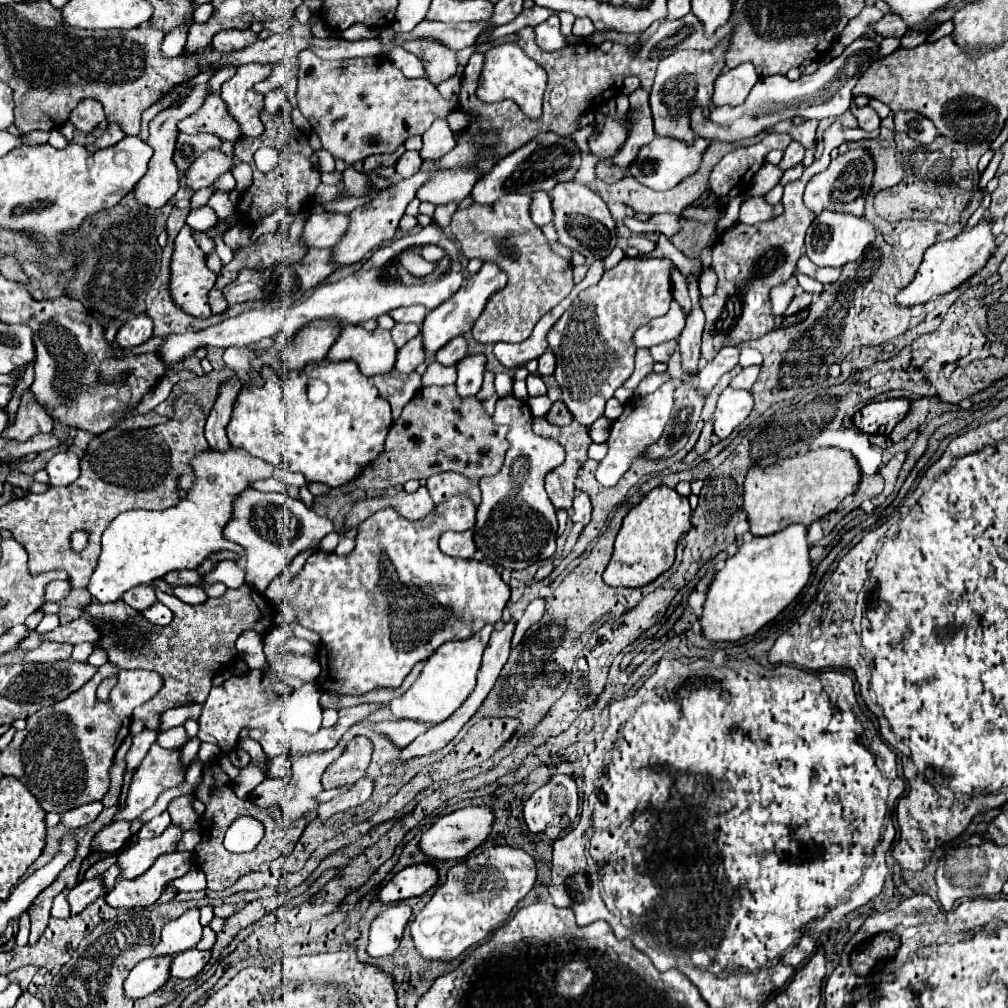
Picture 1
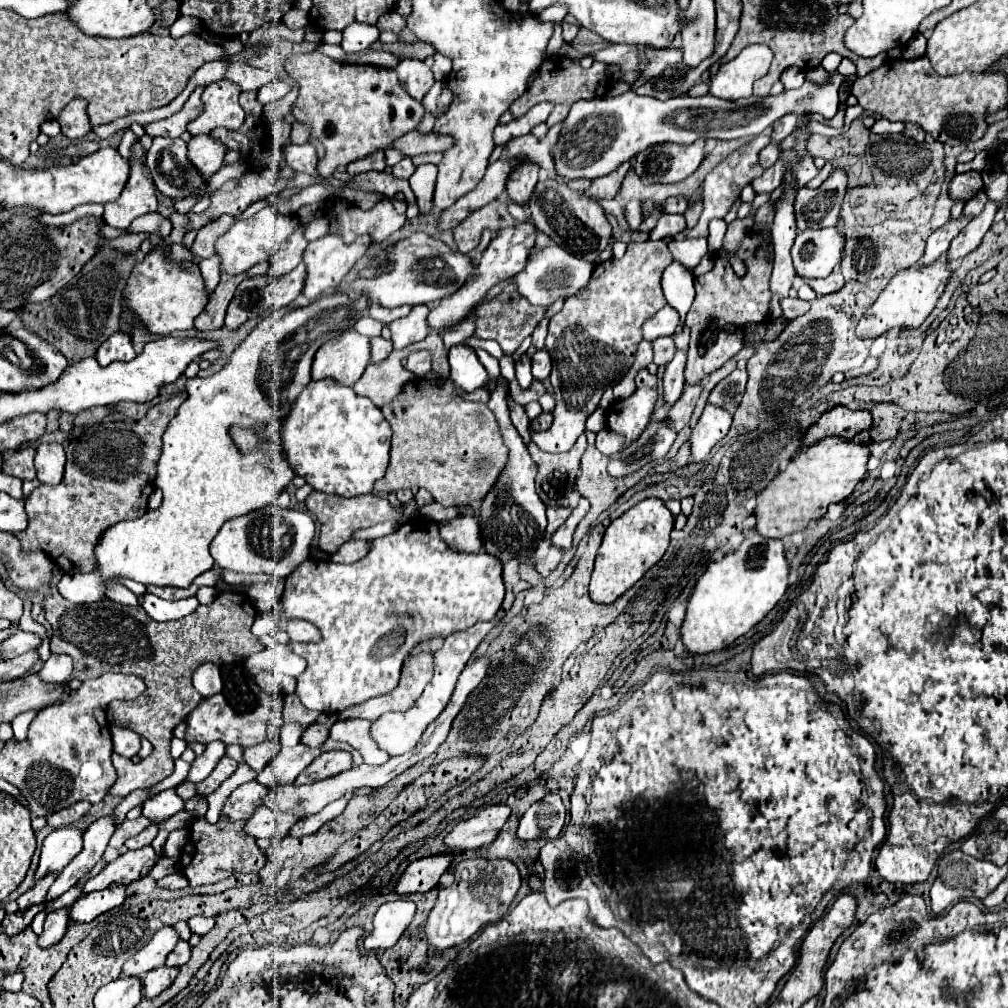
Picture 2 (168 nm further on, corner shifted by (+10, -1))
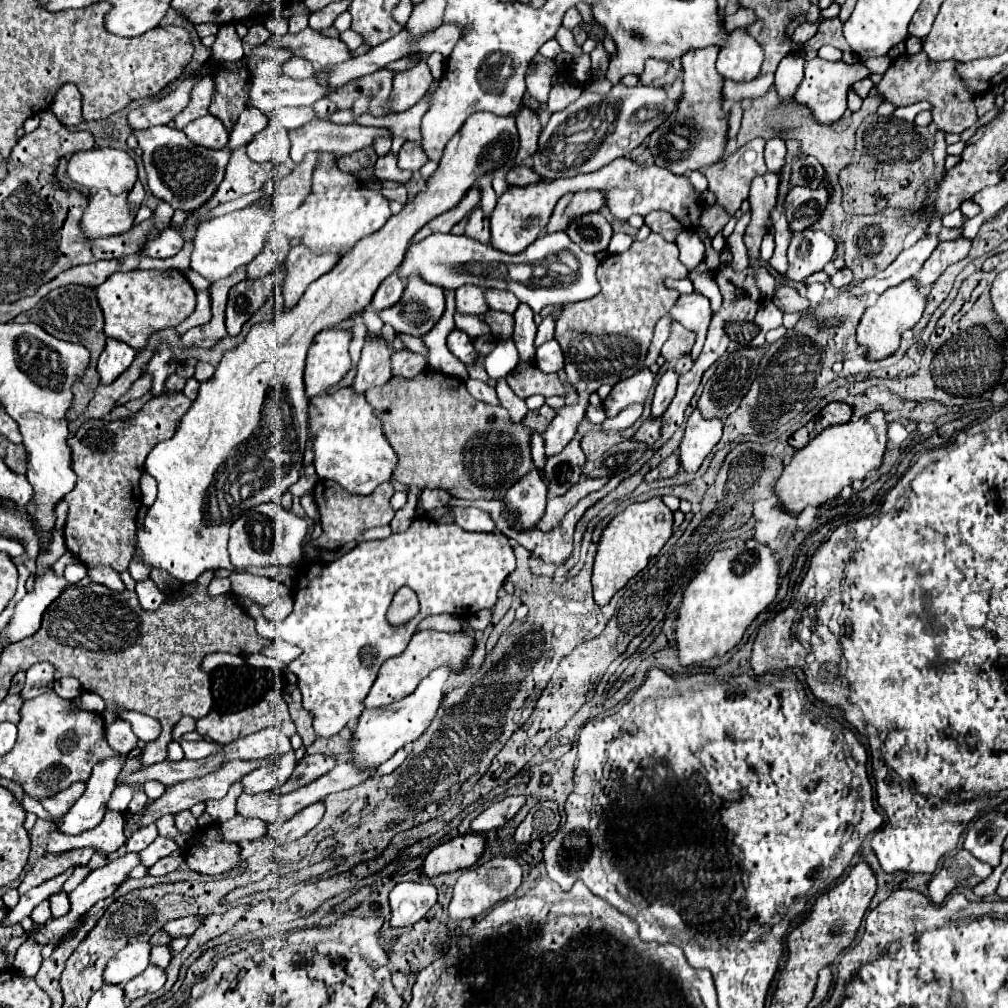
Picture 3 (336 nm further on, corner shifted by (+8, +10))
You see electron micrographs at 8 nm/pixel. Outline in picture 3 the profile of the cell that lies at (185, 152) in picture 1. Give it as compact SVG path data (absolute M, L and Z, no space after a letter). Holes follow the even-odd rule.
M170 125L134 131L134 135L138 137L138 147L142 149L150 191L154 193L154 197L168 201L174 209L186 209L188 213L192 213L214 195L216 187L224 179L224 169L230 159L228 147L220 151L198 147L186 137L184 131Z

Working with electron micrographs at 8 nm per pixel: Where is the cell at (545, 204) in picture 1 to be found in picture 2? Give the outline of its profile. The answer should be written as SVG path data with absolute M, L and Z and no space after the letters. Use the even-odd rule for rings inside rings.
M524 160L524 164L520 164L520 168L514 168L512 176L508 176L506 192L516 204L524 206L526 200L530 198L534 186L538 182L538 170L540 170L538 164Z

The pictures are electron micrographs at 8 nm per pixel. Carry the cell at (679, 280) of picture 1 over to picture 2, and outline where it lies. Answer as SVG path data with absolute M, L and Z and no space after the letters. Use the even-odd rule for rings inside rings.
M680 324L674 332L674 344L678 350L682 352L688 352L688 342L690 342L690 334L688 334L688 328L684 324Z

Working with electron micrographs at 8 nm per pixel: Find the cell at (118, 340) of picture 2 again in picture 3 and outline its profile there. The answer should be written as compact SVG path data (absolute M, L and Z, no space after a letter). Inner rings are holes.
M108 339L106 347L98 359L98 375L100 383L112 383L134 359L136 351L122 341Z

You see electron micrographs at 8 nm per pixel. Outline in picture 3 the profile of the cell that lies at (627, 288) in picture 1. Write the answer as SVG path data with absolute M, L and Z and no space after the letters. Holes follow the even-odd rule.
M650 233L650 237L644 241L634 239L628 251L608 255L600 261L596 277L602 291L596 297L570 303L562 309L560 317L556 319L554 339L564 351L566 381L576 389L578 401L558 409L556 417L546 427L546 455L560 453L560 449L570 443L570 439L576 435L580 421L586 415L588 397L600 385L616 385L618 381L628 379L642 369L642 361L648 353L656 321L666 315L678 299L676 291L664 287L664 277L668 273L676 273L676 279L688 275L686 267L678 261L676 243L668 243L660 235ZM606 339L610 343L606 343Z

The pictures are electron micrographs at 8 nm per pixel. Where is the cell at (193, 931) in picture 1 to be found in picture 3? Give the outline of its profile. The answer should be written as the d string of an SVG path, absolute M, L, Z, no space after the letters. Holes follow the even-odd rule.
M132 941L122 951L118 951L106 967L104 981L114 985L124 985L136 975L140 975L150 965L150 941Z

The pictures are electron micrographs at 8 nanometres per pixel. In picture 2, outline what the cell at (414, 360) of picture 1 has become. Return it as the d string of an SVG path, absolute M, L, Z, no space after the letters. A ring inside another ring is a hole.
M420 304L416 308L412 308L406 318L400 318L400 320L394 320L392 324L388 324L388 328L392 332L394 348L404 348L408 344L420 342L430 334L428 332L428 312L430 312L430 306Z

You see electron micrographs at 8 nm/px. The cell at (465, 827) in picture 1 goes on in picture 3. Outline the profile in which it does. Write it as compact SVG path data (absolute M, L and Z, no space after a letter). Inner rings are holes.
M516 795L516 797L504 797L492 803L470 823L470 829L474 833L488 833L492 829L500 829L508 819L512 819L518 813L524 801L526 801L524 795Z

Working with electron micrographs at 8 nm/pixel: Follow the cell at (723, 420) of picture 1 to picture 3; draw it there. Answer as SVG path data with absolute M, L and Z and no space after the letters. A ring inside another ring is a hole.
M700 409L692 411L692 415L688 417L684 439L678 449L684 471L696 471L702 465L704 457L720 441L722 427L724 427L722 419L718 419L718 417L706 419L700 413Z

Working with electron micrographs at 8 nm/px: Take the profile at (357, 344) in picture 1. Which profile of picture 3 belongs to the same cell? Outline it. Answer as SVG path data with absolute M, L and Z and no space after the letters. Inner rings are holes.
M326 329L314 337L306 359L306 395L314 397L328 387L334 387L350 371L352 359L348 347L352 343L352 331Z

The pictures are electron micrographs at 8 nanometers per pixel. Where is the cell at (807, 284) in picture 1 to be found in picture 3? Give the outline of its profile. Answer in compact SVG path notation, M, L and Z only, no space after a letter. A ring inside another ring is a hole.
M812 283L812 285L808 285L806 297L808 297L808 301L812 305L816 305L822 299L822 295L824 295L824 283Z

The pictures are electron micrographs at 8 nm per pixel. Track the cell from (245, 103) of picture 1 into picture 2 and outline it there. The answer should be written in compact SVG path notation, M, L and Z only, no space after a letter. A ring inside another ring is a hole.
M228 80L208 84L202 94L204 110L192 124L188 124L188 134L208 134L220 126L238 130L244 122L244 110L238 102L240 92L240 86Z

